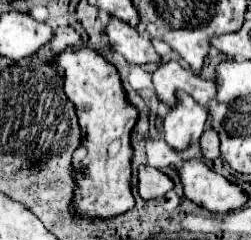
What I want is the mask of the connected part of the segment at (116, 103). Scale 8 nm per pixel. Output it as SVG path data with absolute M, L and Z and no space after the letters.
M94 49L60 53L54 67L64 77L64 93L76 105L78 123L82 129L82 145L88 149L88 155L74 169L74 179L78 183L76 193L74 193L76 209L88 217L104 217L104 219L116 217L124 211L130 211L134 207L134 197L132 197L132 189L130 189L130 181L132 181L132 165L130 163L134 157L134 149L132 149L130 137L132 137L132 129L138 121L138 111L128 101L116 67L112 63L108 63L102 55L98 55Z

